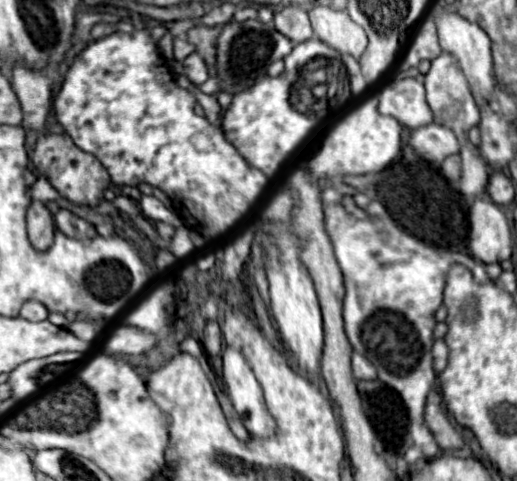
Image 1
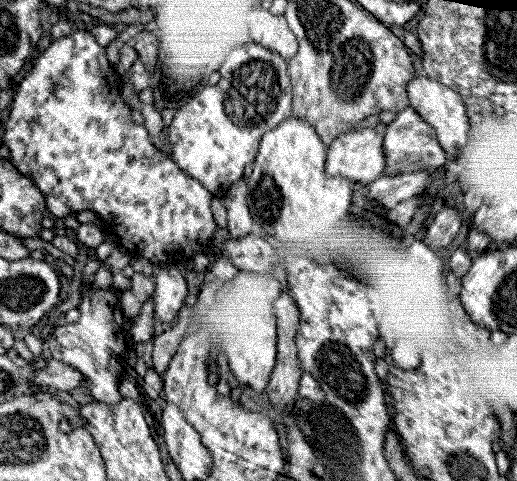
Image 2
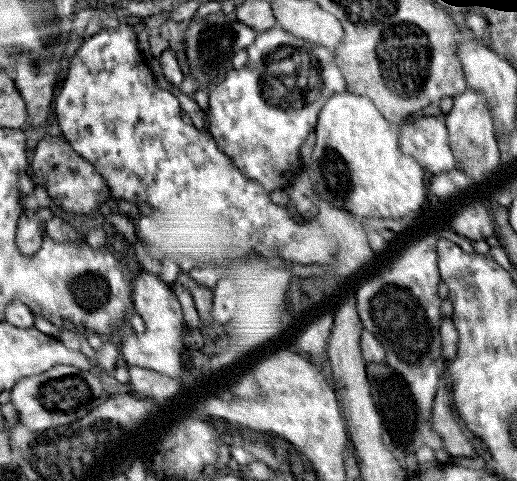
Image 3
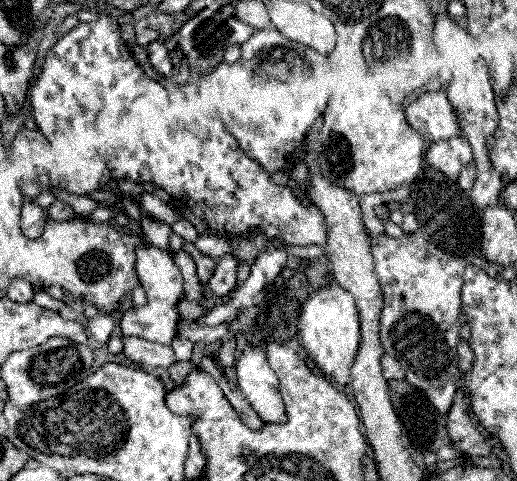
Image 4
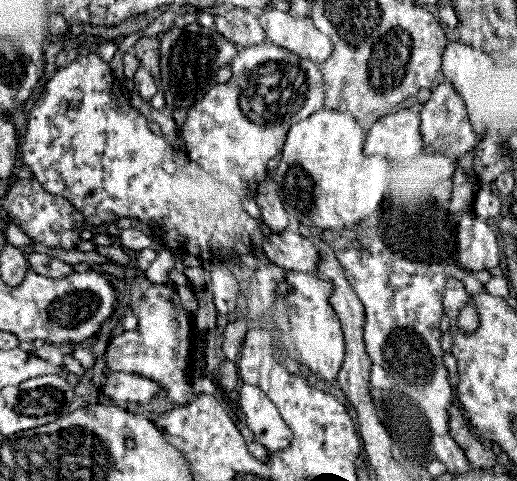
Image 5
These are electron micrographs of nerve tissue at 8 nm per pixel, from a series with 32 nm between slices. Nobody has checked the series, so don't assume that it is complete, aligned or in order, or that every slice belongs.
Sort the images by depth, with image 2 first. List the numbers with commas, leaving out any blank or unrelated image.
2, 5, 1, 3, 4

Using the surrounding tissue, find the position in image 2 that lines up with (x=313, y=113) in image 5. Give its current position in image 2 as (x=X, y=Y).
(x=283, y=120)

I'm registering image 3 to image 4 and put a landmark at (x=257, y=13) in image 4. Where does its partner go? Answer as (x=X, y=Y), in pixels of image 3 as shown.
(x=262, y=15)

